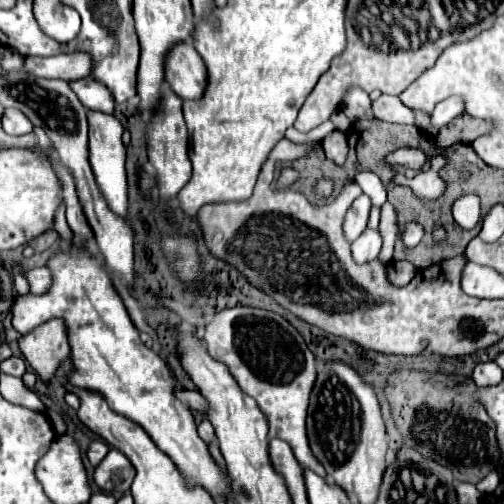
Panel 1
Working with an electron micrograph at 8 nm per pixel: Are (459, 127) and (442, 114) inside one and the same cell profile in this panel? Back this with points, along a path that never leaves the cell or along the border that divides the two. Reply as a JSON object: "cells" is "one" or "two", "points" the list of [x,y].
{"cells":"two","points":[[435,135],[437,133],[440,133],[440,130],[444,126],[447,126],[452,120],[454,120],[454,118],[460,117],[463,113]]}

